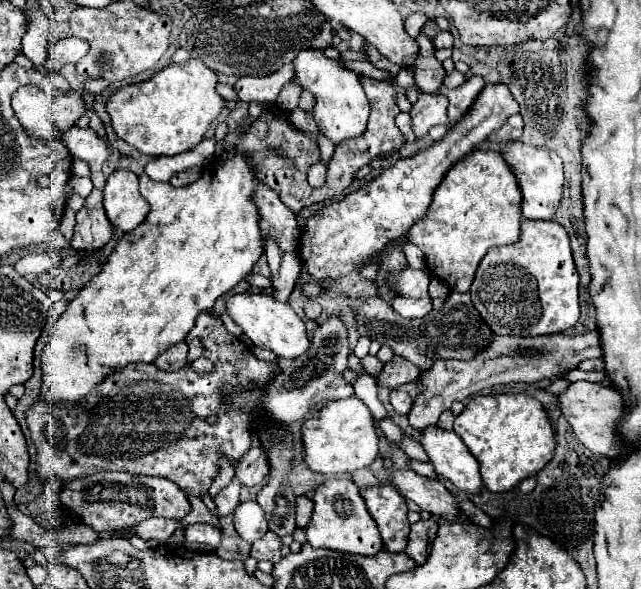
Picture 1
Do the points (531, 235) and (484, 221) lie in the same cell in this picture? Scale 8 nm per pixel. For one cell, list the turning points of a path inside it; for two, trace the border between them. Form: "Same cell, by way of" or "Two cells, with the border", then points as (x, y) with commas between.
Two cells, with the border (469, 292), (478, 266), (482, 258), (490, 251), (490, 248), (507, 246), (519, 240), (521, 219)

